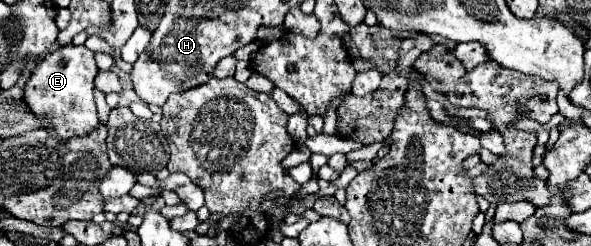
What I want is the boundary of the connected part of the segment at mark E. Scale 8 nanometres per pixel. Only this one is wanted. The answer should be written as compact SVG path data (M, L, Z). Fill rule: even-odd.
M64 46L50 54L46 54L44 60L38 62L34 68L34 74L26 82L24 88L24 100L26 104L42 116L48 116L52 122L50 134L68 140L70 136L82 136L96 128L98 114L94 104L94 78L98 74L98 66L94 60L94 52L86 46Z

